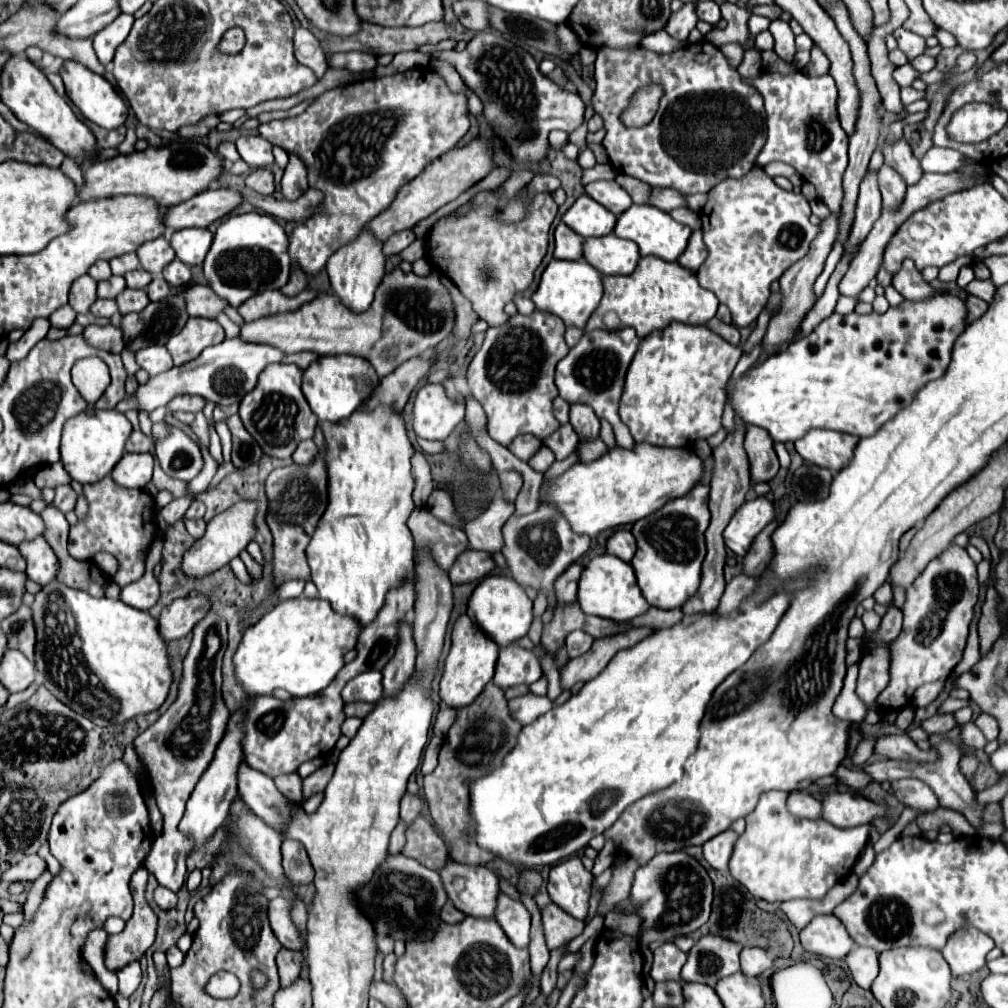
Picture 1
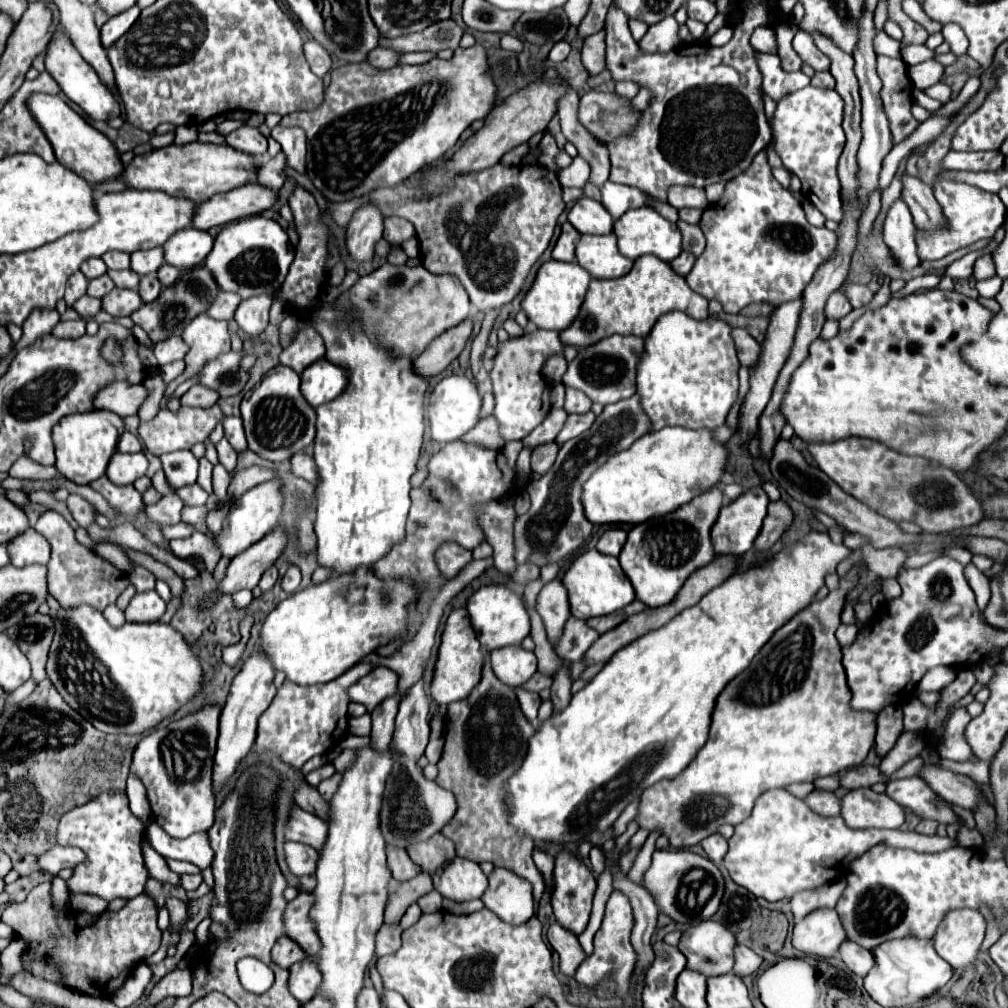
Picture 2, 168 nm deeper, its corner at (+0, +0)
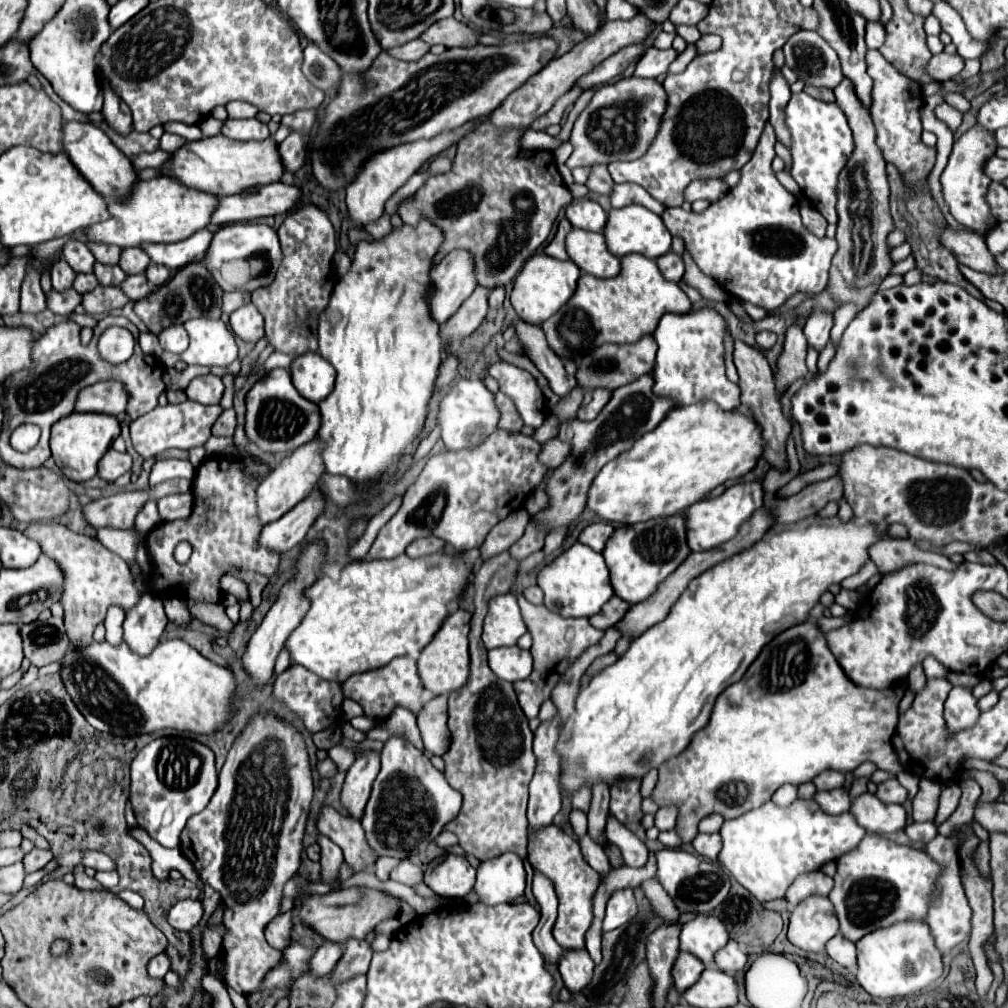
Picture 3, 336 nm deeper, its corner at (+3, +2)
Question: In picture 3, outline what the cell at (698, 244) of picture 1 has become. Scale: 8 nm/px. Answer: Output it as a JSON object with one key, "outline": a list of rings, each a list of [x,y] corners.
{"outline":[[[667,252],[665,256],[657,258],[657,266],[661,270],[661,274],[667,278],[667,280],[673,280],[673,282],[681,282],[683,278],[683,272],[685,272],[685,264],[683,264],[683,258],[675,252]]]}

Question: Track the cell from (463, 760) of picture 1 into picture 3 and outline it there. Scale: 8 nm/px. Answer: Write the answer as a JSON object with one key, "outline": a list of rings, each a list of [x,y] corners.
{"outline":[[[509,552],[485,560],[475,574],[475,612],[469,632],[471,676],[469,682],[449,696],[449,730],[451,746],[443,754],[445,778],[449,786],[461,792],[463,806],[445,830],[459,838],[465,854],[479,860],[491,860],[505,852],[515,852],[527,860],[527,798],[529,782],[535,774],[537,758],[531,748],[531,730],[517,702],[513,684],[497,678],[487,664],[487,648],[481,642],[487,600],[499,592],[509,592],[517,562]]]}

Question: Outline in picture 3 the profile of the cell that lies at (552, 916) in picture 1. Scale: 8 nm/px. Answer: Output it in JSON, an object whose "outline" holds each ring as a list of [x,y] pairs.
{"outline":[[[585,948],[563,950],[563,956],[559,960],[559,972],[569,992],[579,992],[581,988],[585,988],[585,984],[589,984],[593,976],[593,968],[595,962],[593,958],[589,958],[589,952]]]}

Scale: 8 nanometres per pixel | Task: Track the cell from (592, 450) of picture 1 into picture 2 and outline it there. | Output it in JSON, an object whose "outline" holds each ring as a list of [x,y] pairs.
{"outline":[[[634,394],[626,400],[608,404],[588,432],[562,444],[552,470],[546,472],[540,480],[532,480],[526,488],[532,506],[514,522],[518,564],[532,560],[536,566],[542,568],[550,562],[562,562],[584,544],[586,536],[592,532],[592,522],[584,516],[584,508],[580,502],[582,482],[586,482],[592,472],[596,472],[612,454],[630,448],[632,442],[648,434],[650,428],[652,422],[640,406],[640,396]]]}

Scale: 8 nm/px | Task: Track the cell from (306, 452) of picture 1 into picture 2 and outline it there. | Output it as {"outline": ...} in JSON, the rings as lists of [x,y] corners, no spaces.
{"outline":[[[294,454],[290,458],[290,470],[294,476],[300,476],[304,480],[308,480],[310,484],[318,484],[318,468],[316,468],[316,462],[312,460],[312,456],[306,456],[306,454]]]}

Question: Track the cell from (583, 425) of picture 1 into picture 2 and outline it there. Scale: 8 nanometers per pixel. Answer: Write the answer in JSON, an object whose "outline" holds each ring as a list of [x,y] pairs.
{"outline":[[[566,388],[566,400],[564,400],[564,410],[568,414],[584,414],[590,412],[592,402],[588,400],[588,396],[584,396],[584,392],[578,392],[574,388]]]}

